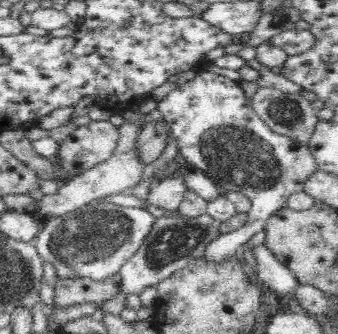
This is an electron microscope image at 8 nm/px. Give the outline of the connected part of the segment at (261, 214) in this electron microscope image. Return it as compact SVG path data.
M205 67L201 69L201 75L197 75L197 79L185 83L181 89L169 93L169 96L159 102L158 110L168 124L169 132L178 141L178 157L185 161L192 171L205 173L224 192L228 190L239 192L251 200L252 206L248 211L247 223L231 233L220 233L206 245L201 258L205 262L215 262L215 266L224 265L225 262L235 258L237 249L263 231L269 218L286 207L289 197L304 191L305 182L318 169L310 147L301 144L299 140L273 131L250 106L250 101L245 97L240 85L223 75L211 73Z

